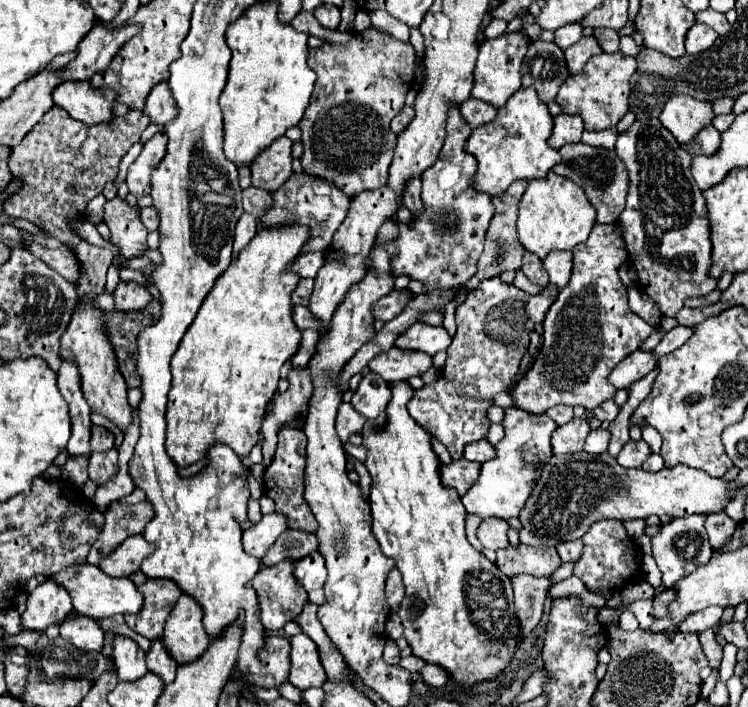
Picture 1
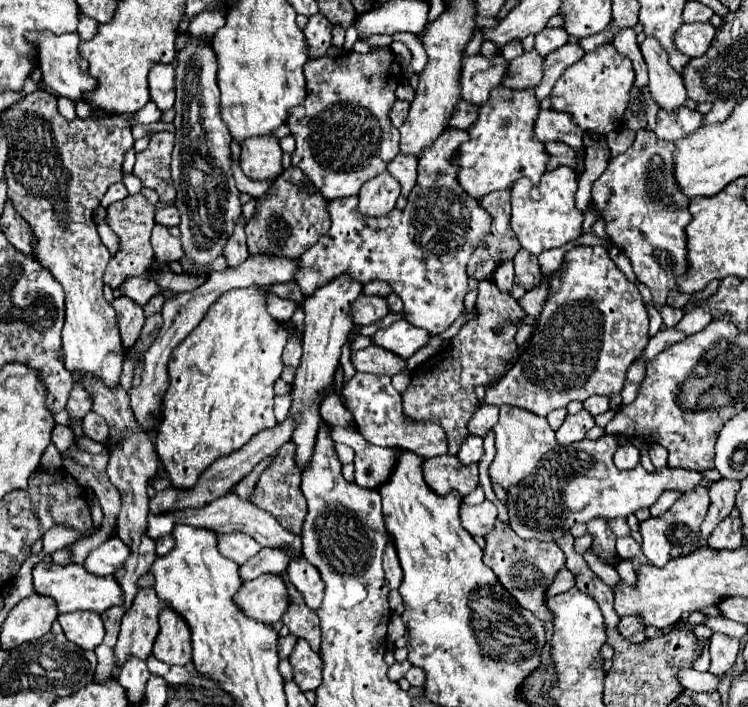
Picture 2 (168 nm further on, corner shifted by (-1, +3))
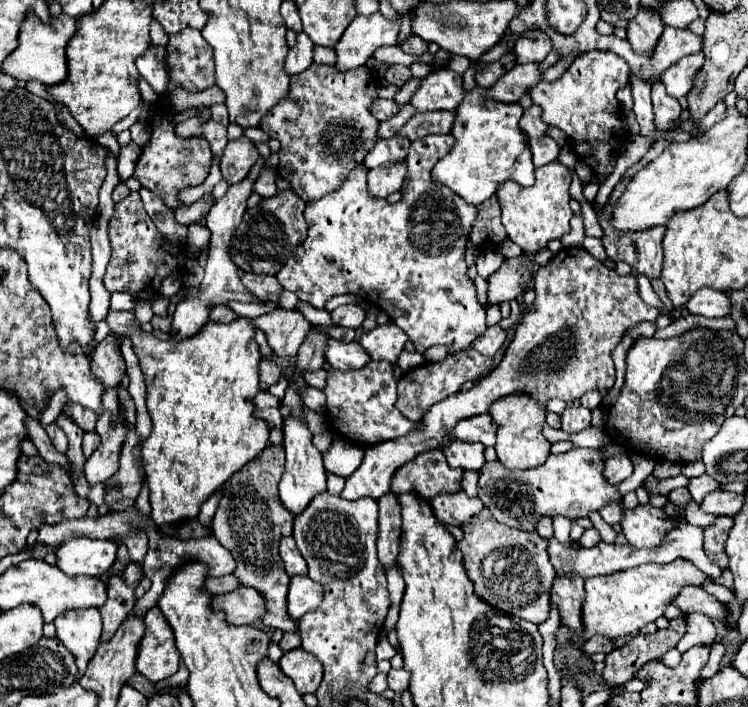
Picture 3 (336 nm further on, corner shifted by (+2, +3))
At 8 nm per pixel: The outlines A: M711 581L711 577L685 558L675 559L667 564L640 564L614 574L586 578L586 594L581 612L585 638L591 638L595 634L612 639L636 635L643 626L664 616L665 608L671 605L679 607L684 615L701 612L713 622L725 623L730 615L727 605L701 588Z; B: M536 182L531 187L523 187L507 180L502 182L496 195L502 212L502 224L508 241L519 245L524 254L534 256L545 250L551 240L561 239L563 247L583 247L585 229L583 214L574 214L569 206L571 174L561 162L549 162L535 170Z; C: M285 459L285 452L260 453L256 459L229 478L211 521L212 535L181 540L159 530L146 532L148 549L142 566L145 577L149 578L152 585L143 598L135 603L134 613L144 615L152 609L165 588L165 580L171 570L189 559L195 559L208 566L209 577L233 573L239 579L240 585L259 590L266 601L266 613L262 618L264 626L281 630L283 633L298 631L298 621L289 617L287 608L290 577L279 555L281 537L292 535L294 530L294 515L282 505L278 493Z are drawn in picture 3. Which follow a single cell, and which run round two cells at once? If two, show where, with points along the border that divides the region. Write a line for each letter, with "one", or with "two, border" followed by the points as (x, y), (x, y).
A: two, border (700, 587), (686, 585), (672, 600), (673, 604)
B: two, border (574, 214), (569, 220), (570, 230), (559, 238)
C: two, border (211, 535), (227, 547), (235, 556), (236, 565), (233, 572)

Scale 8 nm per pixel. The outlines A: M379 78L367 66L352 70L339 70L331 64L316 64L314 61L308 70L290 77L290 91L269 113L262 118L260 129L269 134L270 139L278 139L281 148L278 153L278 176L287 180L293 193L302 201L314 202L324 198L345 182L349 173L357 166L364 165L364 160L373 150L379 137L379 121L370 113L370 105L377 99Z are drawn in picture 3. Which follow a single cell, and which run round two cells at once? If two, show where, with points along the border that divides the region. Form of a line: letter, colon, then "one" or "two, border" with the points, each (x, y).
A: one

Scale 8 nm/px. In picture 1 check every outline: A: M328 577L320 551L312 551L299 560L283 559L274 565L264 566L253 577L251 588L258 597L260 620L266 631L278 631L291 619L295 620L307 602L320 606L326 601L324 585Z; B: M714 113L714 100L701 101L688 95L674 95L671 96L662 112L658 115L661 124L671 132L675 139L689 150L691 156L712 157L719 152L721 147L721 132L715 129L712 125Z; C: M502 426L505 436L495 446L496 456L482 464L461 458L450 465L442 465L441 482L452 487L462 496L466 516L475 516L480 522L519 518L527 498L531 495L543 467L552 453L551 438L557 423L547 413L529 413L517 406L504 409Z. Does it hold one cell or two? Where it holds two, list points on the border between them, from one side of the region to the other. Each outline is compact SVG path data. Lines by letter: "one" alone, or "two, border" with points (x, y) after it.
A: two, border (296, 560), (293, 573), (308, 594), (309, 601)
B: two, border (711, 124), (706, 125), (697, 134), (694, 141), (685, 147)
C: two, border (482, 464), (474, 483), (461, 495)

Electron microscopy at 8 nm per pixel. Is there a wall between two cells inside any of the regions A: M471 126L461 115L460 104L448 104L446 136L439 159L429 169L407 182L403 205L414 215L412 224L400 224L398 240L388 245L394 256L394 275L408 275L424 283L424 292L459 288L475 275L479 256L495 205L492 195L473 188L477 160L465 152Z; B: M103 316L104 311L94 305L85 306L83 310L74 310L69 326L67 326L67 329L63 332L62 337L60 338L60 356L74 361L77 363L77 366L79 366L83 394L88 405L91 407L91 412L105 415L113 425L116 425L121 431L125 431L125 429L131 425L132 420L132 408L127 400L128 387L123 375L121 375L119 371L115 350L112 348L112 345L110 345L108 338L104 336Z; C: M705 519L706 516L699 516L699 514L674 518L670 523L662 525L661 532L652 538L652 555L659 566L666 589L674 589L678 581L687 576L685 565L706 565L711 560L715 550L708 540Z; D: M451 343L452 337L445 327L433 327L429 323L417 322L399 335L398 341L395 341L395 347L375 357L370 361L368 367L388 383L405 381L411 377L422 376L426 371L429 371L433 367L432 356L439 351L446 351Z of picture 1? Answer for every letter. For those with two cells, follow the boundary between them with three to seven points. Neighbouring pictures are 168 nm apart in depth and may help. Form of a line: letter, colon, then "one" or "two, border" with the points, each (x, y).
A: two, border (420, 177), (420, 198), (423, 207), (414, 215)
B: one
C: one
D: two, border (395, 347), (419, 350), (432, 355)

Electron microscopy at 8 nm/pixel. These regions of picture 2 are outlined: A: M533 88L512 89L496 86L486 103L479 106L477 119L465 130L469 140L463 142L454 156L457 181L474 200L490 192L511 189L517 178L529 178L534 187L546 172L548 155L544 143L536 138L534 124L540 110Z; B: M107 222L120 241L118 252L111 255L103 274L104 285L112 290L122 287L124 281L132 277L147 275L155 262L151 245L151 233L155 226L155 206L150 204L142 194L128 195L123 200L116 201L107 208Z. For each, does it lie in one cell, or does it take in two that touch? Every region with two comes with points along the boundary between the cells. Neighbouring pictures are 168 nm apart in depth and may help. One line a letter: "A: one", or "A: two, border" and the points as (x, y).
A: one
B: one

